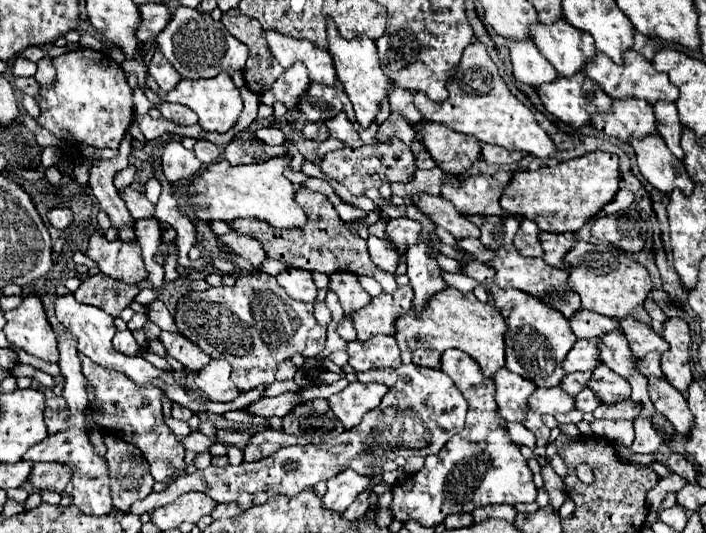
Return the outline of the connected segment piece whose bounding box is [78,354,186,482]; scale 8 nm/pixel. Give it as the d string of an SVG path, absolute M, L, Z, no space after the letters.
M78 354L78 358L82 362L82 372L90 380L94 394L96 394L96 400L94 400L94 408L98 410L98 414L94 414L96 424L112 434L118 432L124 442L136 446L144 454L144 458L150 462L150 470L156 482L172 482L184 476L186 474L186 462L184 462L186 450L164 422L162 400L160 400L162 390L156 386L150 386L150 388L134 386L134 382L130 382L120 372L94 364L84 354Z

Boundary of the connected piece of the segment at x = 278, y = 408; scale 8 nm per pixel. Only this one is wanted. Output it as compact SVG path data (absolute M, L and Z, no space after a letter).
M286 392L286 394L280 394L276 398L260 398L258 402L252 402L246 412L248 414L254 414L254 416L262 416L262 418L272 418L272 416L286 416L294 406L298 406L300 400L298 400L298 394L294 392Z

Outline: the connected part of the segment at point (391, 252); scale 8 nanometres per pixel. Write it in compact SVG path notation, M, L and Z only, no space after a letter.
M368 236L368 252L372 262L382 268L388 274L396 274L396 266L400 262L400 252L386 240L380 240L376 236Z

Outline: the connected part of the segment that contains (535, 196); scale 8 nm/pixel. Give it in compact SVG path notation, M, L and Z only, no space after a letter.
M588 152L582 158L560 162L556 166L544 166L536 172L516 172L510 184L504 188L500 206L508 214L530 218L544 232L578 232L592 216L596 216L618 192L620 162L616 154Z

